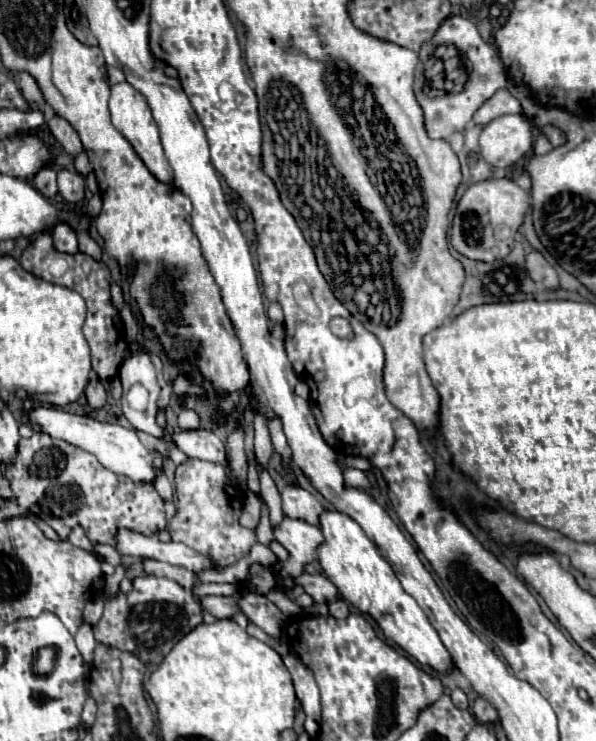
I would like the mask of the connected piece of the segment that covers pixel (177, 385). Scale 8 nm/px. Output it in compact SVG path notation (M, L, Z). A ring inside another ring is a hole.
M178 376L176 380L174 380L174 386L172 386L172 390L174 390L174 394L178 392L178 394L202 394L202 388L198 388L190 378L186 378L186 376Z

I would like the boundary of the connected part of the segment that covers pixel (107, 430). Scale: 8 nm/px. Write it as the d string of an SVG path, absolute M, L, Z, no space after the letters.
M46 406L32 408L28 412L28 422L32 426L40 426L40 430L50 434L52 438L66 440L66 442L94 454L104 468L108 468L116 474L124 474L124 476L132 478L134 482L154 482L156 472L154 472L154 466L152 466L152 456L150 456L148 448L138 440L136 430L124 428L120 424L98 422L90 416L70 414L70 412L64 412L60 408L46 408Z

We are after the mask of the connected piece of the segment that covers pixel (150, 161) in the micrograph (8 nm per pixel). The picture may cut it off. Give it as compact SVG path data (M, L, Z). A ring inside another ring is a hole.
M128 82L114 84L112 94L110 94L110 114L112 114L114 128L132 144L134 152L140 156L140 160L144 160L144 164L152 172L152 176L156 176L156 180L164 180L164 184L170 184L174 178L172 168L164 156L160 136L158 136L158 126L150 114L146 98L138 90L134 90Z

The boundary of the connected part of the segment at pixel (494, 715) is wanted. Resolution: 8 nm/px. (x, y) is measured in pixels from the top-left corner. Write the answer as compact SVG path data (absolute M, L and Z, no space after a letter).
M476 698L474 706L472 706L472 712L474 712L476 720L480 720L480 722L484 722L484 724L498 720L498 712L496 712L496 710L490 706L490 702L484 700L484 698Z

